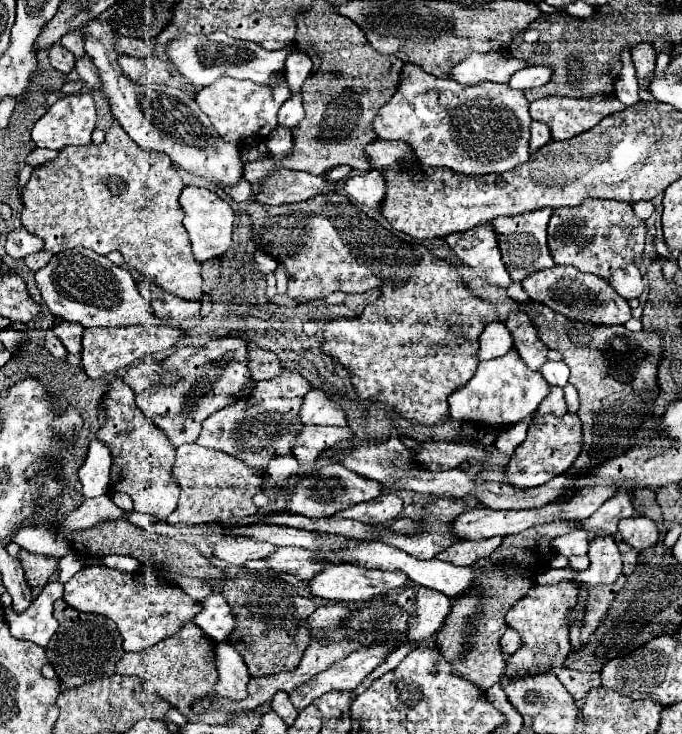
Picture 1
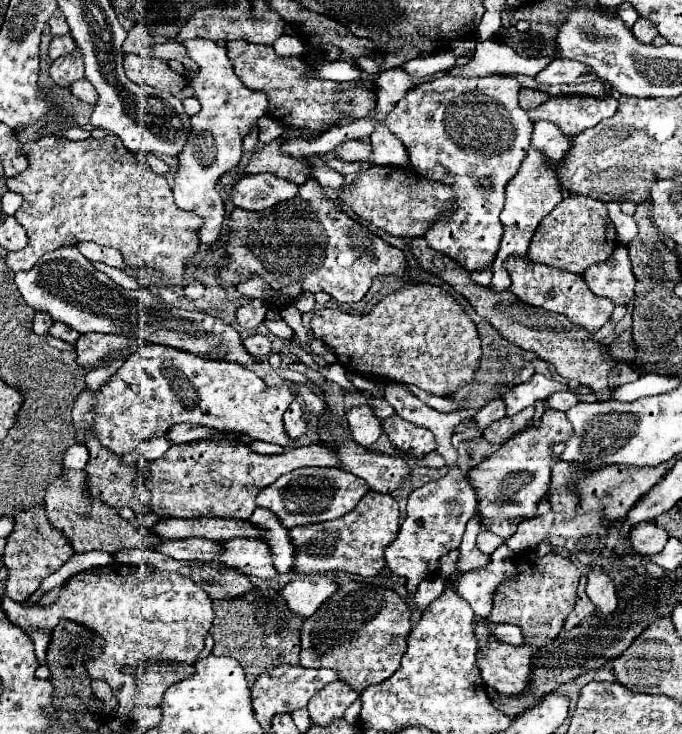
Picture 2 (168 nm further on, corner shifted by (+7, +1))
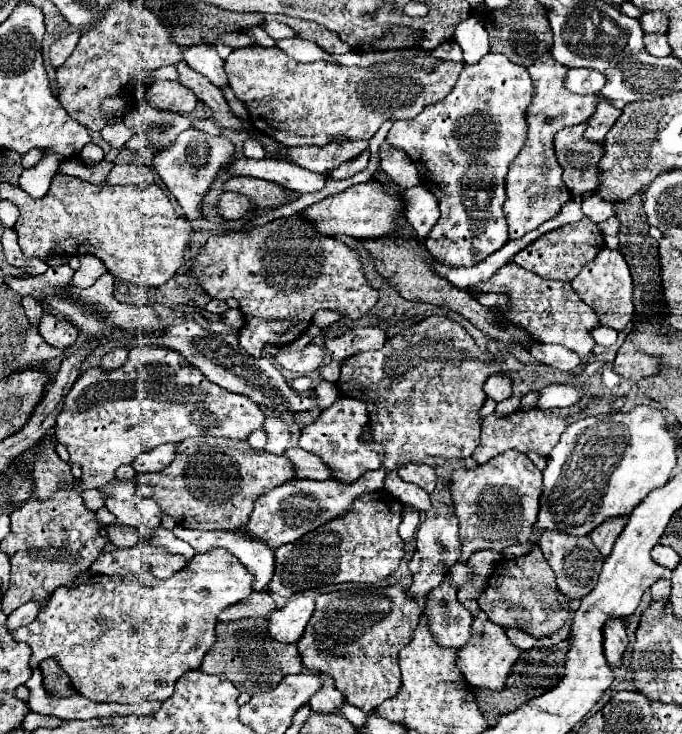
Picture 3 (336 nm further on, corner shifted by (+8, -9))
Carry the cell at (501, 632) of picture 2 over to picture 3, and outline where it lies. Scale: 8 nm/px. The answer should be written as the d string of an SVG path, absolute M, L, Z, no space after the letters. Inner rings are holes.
M507 628L505 634L509 636L509 640L519 648L519 650L529 650L537 644L537 638L533 638L531 634L519 630L519 628Z

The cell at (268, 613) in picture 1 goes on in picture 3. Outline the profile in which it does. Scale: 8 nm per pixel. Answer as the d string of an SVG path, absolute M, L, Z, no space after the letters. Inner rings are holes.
M235 620L217 622L217 642L203 658L201 670L207 674L227 676L241 692L273 690L287 674L299 674L303 670L295 644L277 644L267 634L267 620Z

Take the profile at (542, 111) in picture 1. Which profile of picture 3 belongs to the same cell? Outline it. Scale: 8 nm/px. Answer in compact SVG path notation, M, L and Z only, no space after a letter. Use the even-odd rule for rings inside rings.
M601 102L595 110L595 114L589 118L589 128L585 132L585 136L589 136L589 140L595 142L603 142L605 134L611 130L611 126L617 122L617 118L621 116L621 110L617 110L611 102Z

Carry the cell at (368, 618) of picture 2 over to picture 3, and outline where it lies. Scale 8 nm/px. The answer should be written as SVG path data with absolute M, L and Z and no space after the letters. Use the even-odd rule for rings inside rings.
M393 584L387 588L353 588L331 594L319 594L315 598L315 612L305 628L305 636L297 642L297 650L305 668L331 674L337 684L337 690L345 696L345 700L371 714L375 708L379 708L381 702L397 696L401 688L401 670L397 656L399 650L411 642L419 618L421 610L417 602L401 584Z

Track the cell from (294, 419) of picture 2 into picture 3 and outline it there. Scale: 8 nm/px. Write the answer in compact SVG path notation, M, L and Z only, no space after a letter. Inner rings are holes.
M271 416L271 418L265 420L263 430L267 432L265 450L271 452L271 454L283 454L285 448L289 446L289 442L291 442L289 428L287 428L285 420L281 420L281 418L277 418L277 416Z

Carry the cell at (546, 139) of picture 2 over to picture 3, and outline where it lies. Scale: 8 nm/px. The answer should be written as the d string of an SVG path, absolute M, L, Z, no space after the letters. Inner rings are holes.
M587 122L565 128L565 130L557 132L557 140L555 140L555 152L557 152L557 162L563 168L563 180L565 180L567 188L571 190L571 194L575 194L575 196L595 192L601 184L601 180L599 180L599 160L603 156L603 152L601 152L603 146L599 142L587 140L583 136L585 128L587 128Z

